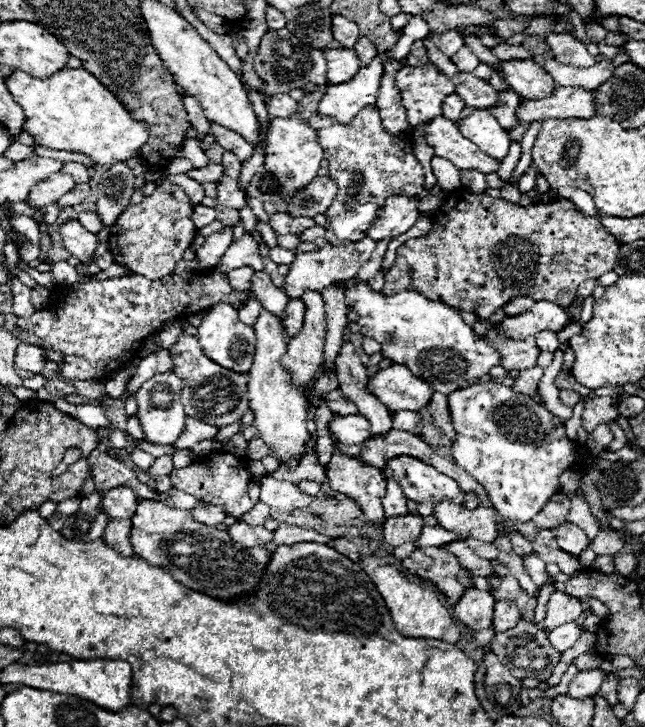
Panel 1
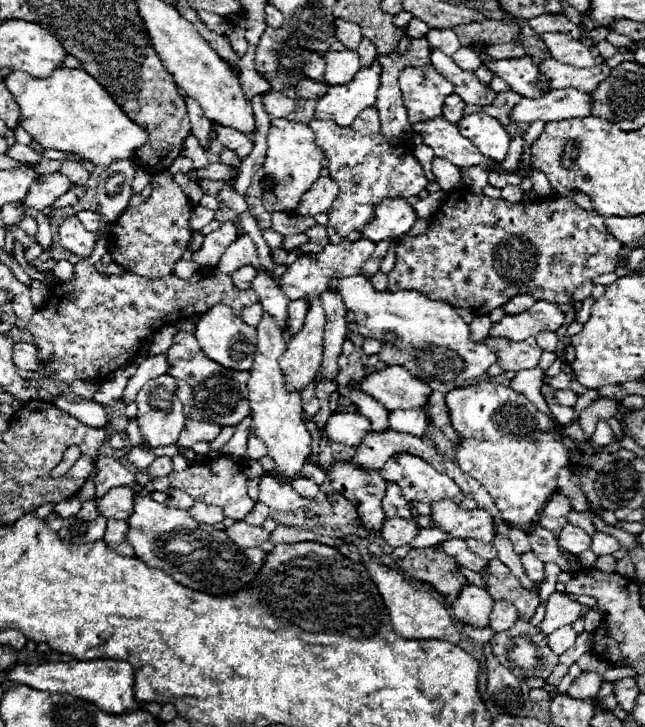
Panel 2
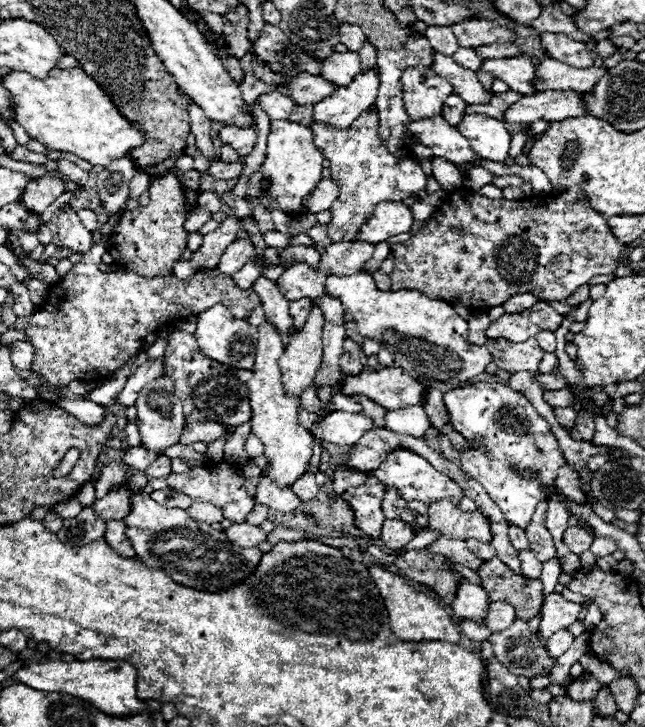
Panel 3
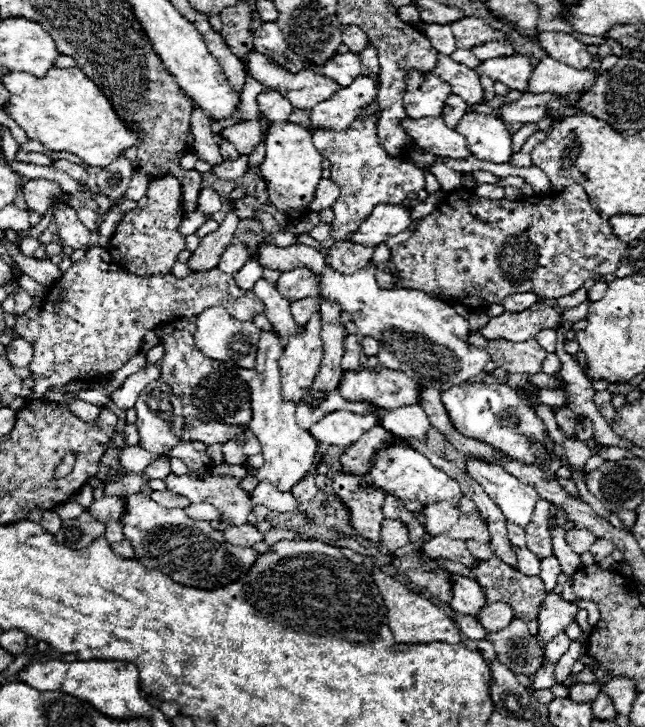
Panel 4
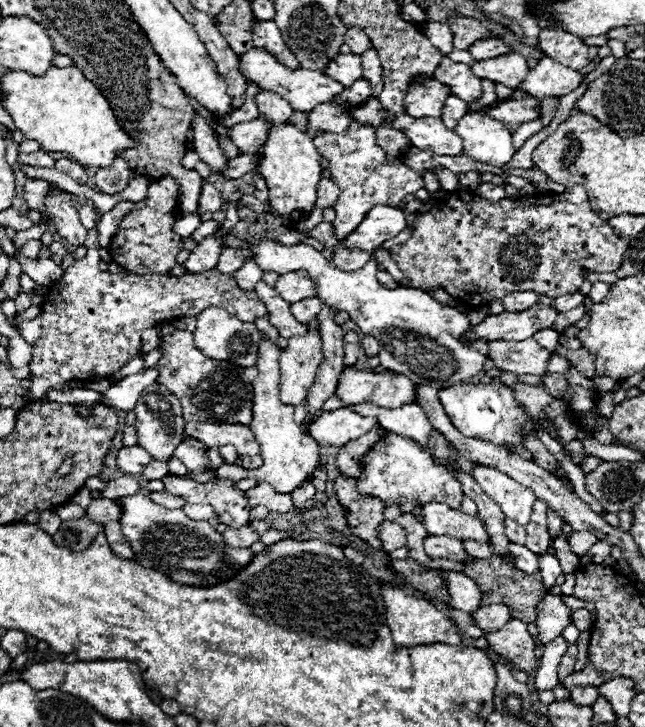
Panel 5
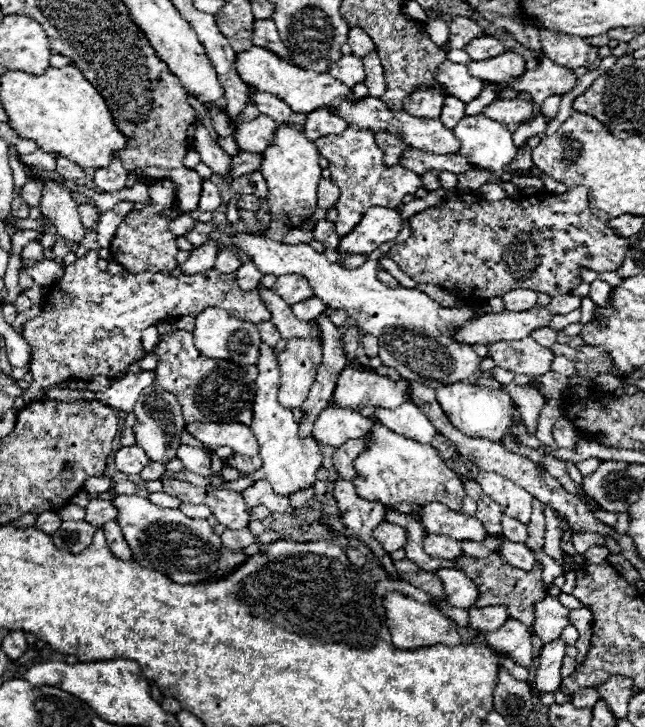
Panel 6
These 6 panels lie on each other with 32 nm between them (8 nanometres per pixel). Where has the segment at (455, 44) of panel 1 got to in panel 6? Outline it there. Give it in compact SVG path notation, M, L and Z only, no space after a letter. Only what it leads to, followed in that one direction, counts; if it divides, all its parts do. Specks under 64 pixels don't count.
M428 18L428 20L426 20L426 32L428 32L428 36L430 36L436 44L440 44L440 46L448 52L448 48L444 46L446 40L448 40L448 24L446 24L446 22Z

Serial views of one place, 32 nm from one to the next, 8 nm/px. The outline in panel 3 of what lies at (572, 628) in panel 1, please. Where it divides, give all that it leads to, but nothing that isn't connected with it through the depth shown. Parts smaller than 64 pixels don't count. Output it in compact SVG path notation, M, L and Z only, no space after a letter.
M562 628L560 632L556 632L556 634L546 642L546 648L548 648L550 656L558 658L558 656L562 656L562 652L566 652L566 650L570 648L572 642L574 642L574 638L568 634L566 628Z

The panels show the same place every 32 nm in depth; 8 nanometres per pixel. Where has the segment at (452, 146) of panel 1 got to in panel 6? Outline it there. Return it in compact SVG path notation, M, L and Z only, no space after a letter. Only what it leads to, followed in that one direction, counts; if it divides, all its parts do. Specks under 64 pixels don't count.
M252 46L246 52L238 52L236 54L236 72L250 88L254 88L258 92L274 92L280 100L286 100L286 104L290 104L292 112L310 114L316 108L326 106L330 112L344 118L348 124L358 124L360 128L366 128L374 134L380 130L400 134L406 140L406 144L412 148L432 152L432 154L458 154L460 144L458 144L454 132L446 130L440 120L416 118L404 110L394 112L386 104L382 104L380 98L372 98L372 96L354 100L348 96L350 88L346 84L342 84L340 80L332 78L330 74L320 74L314 70L302 70L298 66L290 66L286 60L278 58L274 52L270 52L266 48Z

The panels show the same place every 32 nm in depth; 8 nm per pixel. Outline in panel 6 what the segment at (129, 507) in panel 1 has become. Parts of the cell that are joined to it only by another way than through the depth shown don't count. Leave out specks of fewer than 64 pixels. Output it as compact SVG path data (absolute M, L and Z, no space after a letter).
M90 500L86 506L86 520L94 526L102 526L106 520L116 518L116 508L110 500Z

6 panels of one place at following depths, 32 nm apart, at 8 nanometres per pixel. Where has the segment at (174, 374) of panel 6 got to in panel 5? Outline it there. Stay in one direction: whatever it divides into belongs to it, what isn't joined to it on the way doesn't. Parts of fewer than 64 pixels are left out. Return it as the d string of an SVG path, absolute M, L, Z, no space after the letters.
M176 330L170 336L160 338L162 358L158 360L158 382L162 386L166 386L170 392L174 392L174 396L178 396L186 422L220 422L220 424L226 422L226 424L244 424L244 426L248 426L252 422L252 396L254 396L252 380L256 378L258 370L254 366L244 368L244 366L230 364L226 360L206 358L194 346L192 340L194 340L192 332L188 330Z

